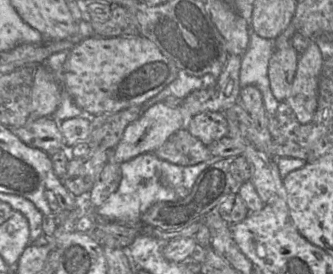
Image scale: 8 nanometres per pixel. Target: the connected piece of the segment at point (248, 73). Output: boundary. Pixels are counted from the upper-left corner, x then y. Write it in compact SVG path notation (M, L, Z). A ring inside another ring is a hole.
M249 25L249 45L242 55L239 83L241 88L253 85L262 94L264 108L268 116L274 116L279 101L273 95L268 78L270 58L274 52L274 40L257 35Z

